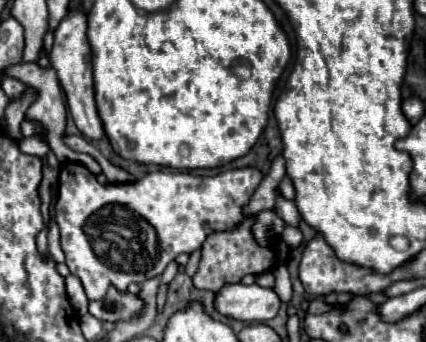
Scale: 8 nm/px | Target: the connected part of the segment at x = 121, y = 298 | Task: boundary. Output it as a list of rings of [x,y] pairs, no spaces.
[[[110,287],[104,299],[100,299],[98,303],[90,303],[90,313],[102,321],[116,323],[120,319],[130,319],[132,315],[138,315],[142,307],[144,303],[134,293],[120,295],[114,287]]]

